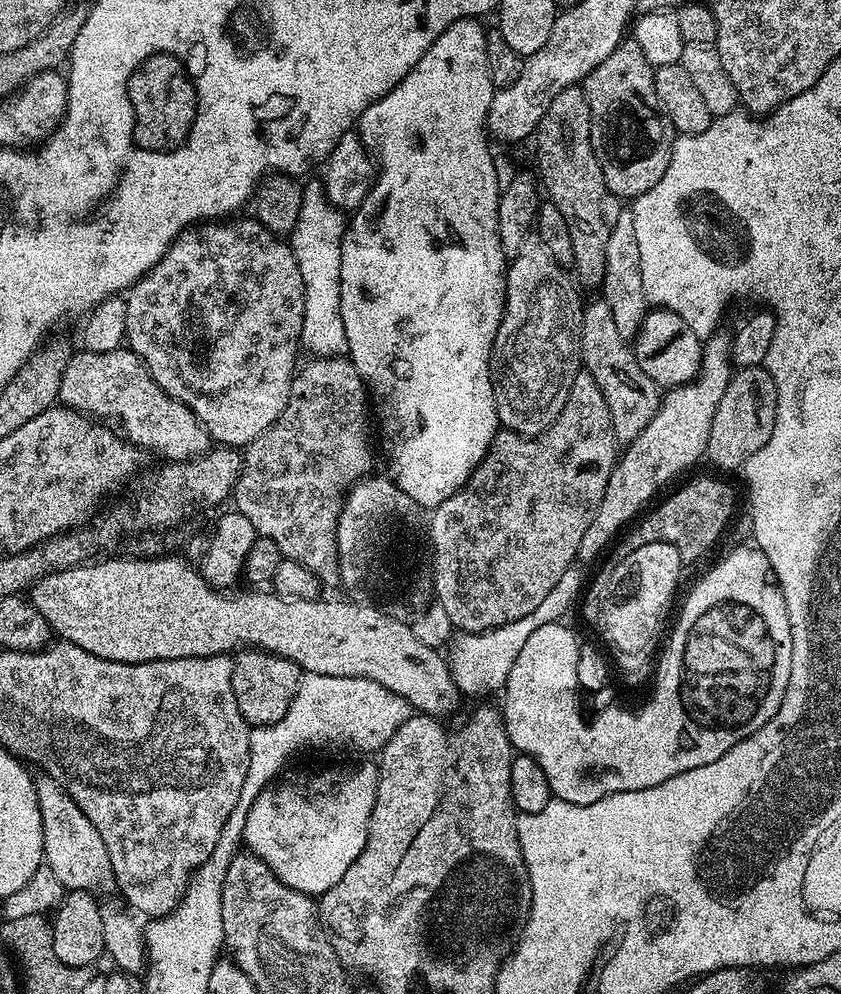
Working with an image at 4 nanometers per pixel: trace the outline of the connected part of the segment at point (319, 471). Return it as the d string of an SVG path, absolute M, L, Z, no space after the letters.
M347 355L322 356L309 359L309 361L309 364L305 368L303 365L292 378L290 398L286 402L286 410L282 410L282 414L278 414L276 421L262 434L258 434L258 438L254 438L254 442L250 442L243 449L240 461L240 476L236 480L234 489L234 501L236 500L234 508L235 511L242 513L250 521L250 526L254 526L257 536L270 538L274 542L274 546L278 546L283 559L293 560L302 566L306 566L306 570L310 570L320 579L321 585L334 584L336 586L340 584L340 555L336 545L336 523L340 517L340 508L344 504L344 497L348 489L371 469L368 467L372 464L372 436L368 433L370 397L368 389L364 386L364 379L360 377L358 370Z

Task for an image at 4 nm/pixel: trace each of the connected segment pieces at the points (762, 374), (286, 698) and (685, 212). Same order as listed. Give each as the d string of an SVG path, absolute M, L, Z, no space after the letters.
M760 365L735 371L726 386L726 394L722 394L722 402L718 402L714 423L710 425L707 459L712 459L720 468L743 469L744 463L770 442L777 406L778 390L767 368Z
M244 650L237 656L240 657L232 660L232 689L242 718L252 728L278 722L278 718L283 718L286 710L290 710L290 702L294 702L302 669L294 661L276 656L273 652Z
M708 188L688 192L688 196L680 200L680 224L684 224L688 240L696 244L696 252L700 252L704 260L712 260L716 268L748 268L748 260L752 260L752 228L748 228L748 220L744 220L720 192L708 192Z

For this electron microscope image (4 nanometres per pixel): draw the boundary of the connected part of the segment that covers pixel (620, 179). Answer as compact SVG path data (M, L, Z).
M625 38L613 50L610 58L606 58L606 62L598 62L598 66L594 66L594 70L590 70L590 74L582 81L584 93L590 102L590 138L594 154L598 158L598 166L602 166L605 189L624 202L631 202L637 196L646 194L646 190L650 190L650 186L654 186L658 178L666 174L672 147L676 144L676 127L660 111L660 103L654 90L655 77L655 71L646 54L636 45L635 40Z

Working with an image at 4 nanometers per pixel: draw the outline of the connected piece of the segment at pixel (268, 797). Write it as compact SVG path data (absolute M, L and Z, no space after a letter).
M375 763L360 764L357 768L324 768L309 776L292 776L289 780L277 779L267 788L255 793L248 817L243 817L244 835L242 844L258 859L264 860L270 870L286 886L304 892L313 898L324 895L342 874L350 870L354 858L362 854L368 837L370 814L374 810L376 791L380 781L380 770Z

